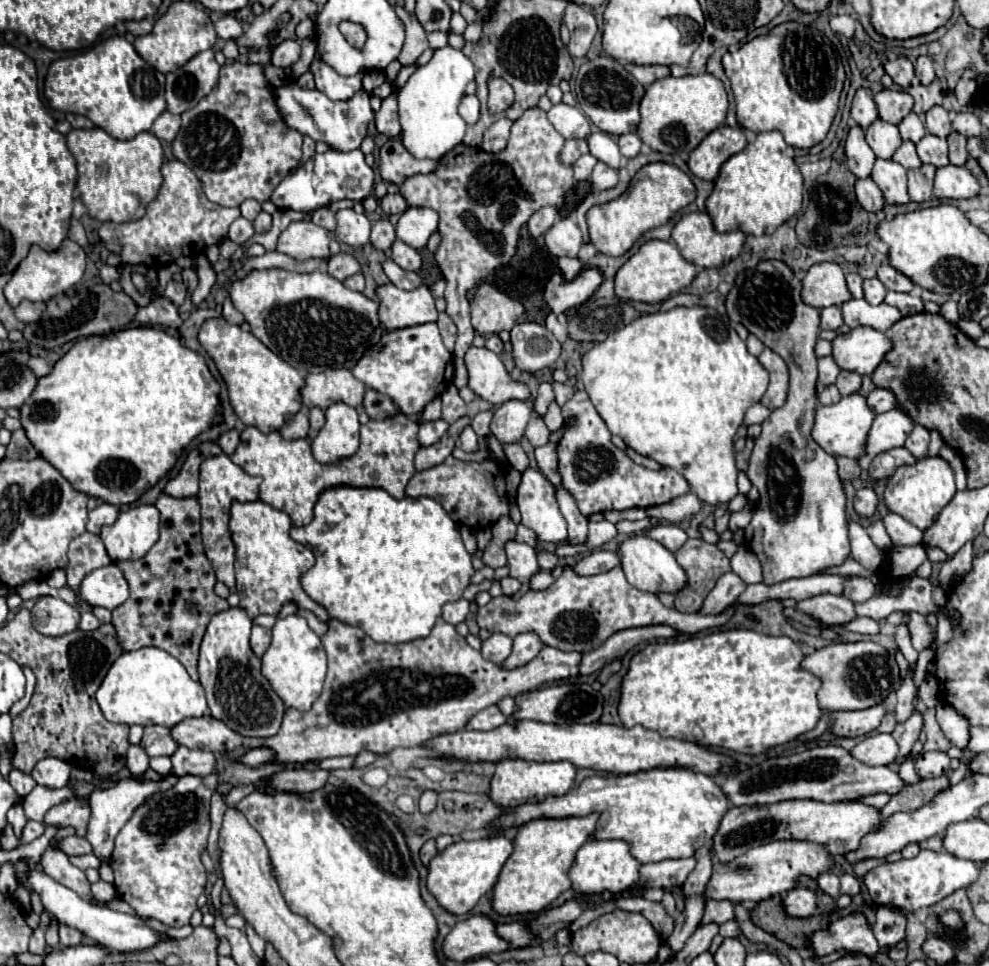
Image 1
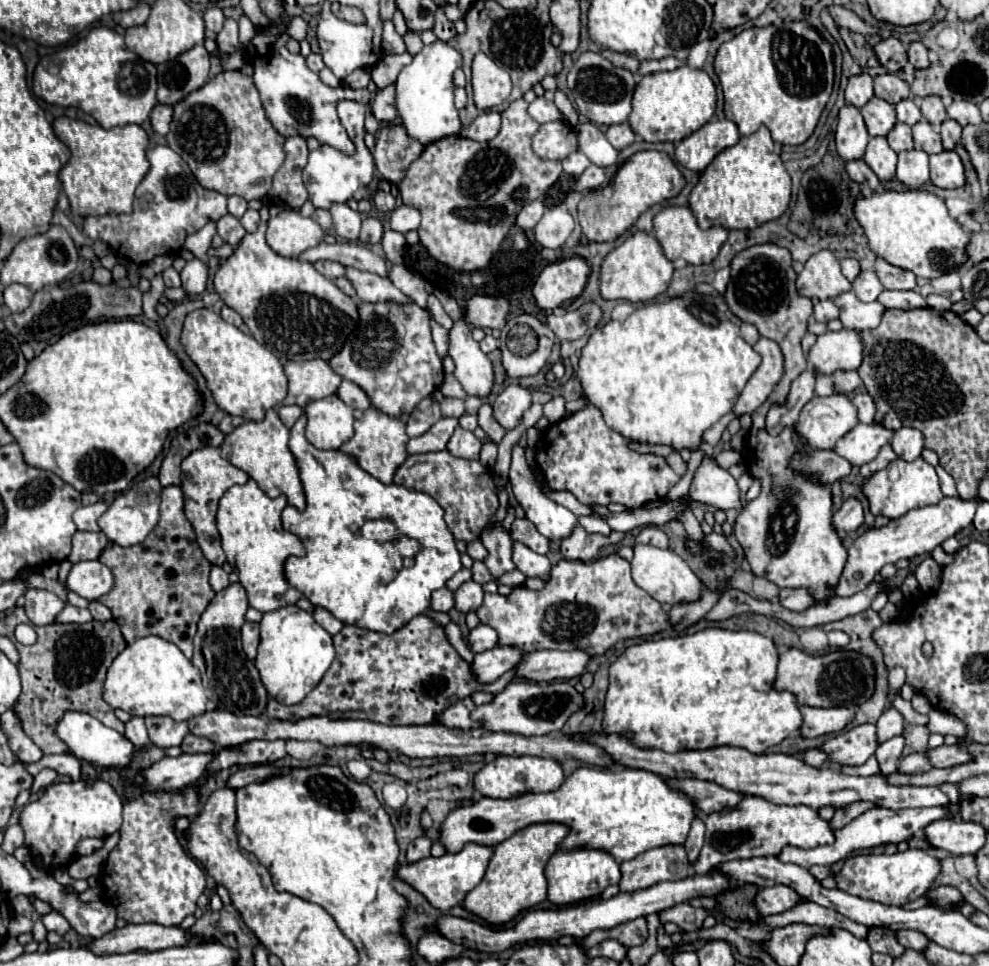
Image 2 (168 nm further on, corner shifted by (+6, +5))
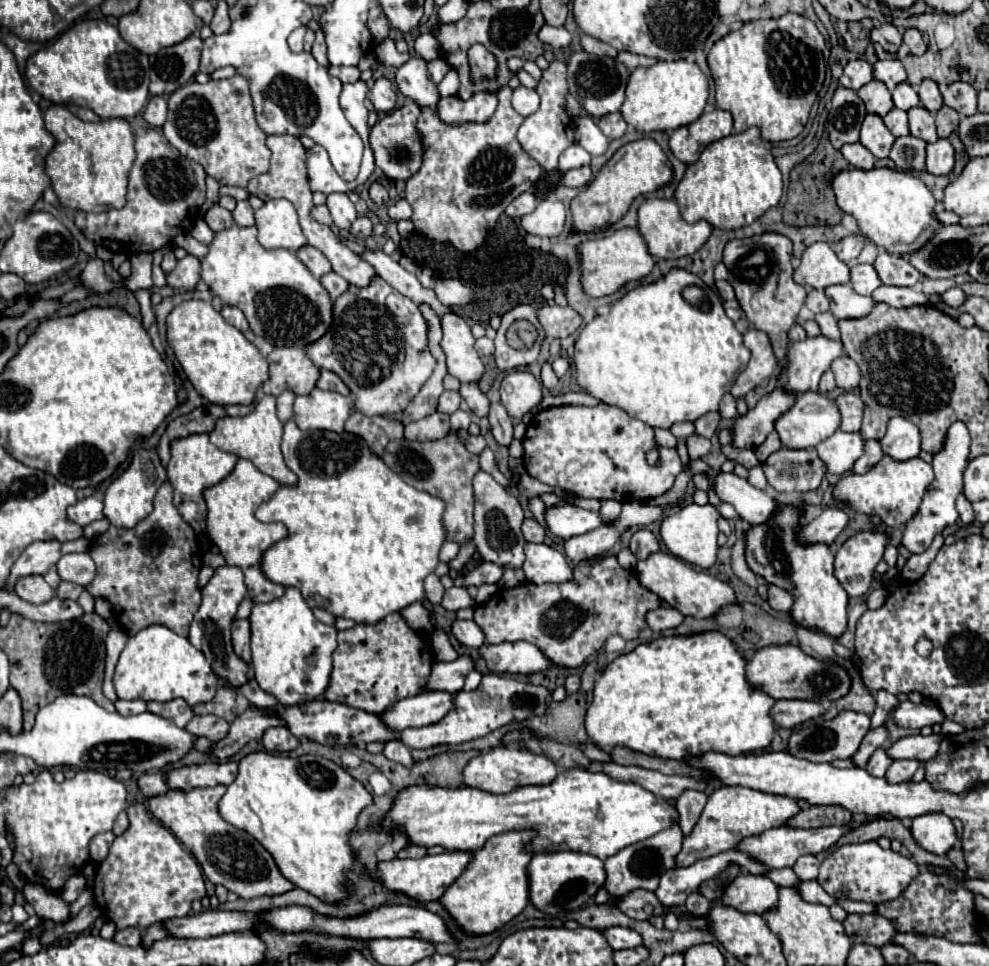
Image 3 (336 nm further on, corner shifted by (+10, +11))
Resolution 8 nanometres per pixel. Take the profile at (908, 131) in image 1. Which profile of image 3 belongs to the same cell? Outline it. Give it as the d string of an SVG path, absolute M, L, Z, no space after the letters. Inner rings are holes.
M903 82L903 84L899 84L899 86L893 90L893 102L895 102L895 108L907 112L907 110L919 106L919 96L917 96L917 92L909 86L909 82Z

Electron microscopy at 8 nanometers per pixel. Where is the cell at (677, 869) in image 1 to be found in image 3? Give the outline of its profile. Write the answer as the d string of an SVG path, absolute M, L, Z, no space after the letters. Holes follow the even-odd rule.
M675 824L671 828L665 828L663 832L657 832L655 836L651 836L643 842L637 842L633 846L623 848L615 856L609 856L605 860L605 872L607 872L605 888L607 888L607 892L611 896L625 896L627 892L633 892L639 888L655 892L663 872L675 868L675 856L679 854L681 842L683 842L683 834L681 834L681 828Z

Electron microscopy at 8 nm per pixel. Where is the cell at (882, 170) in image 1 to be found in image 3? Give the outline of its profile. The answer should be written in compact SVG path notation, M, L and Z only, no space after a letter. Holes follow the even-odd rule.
M867 114L861 126L861 144L879 160L879 158L889 156L893 142L895 142L895 136L887 130L883 120L879 116Z

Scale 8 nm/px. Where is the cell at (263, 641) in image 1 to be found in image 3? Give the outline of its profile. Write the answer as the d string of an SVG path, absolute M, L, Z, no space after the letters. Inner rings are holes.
M235 620L233 622L233 648L235 652L249 664L251 662L251 650L249 650L249 638L251 638L251 624L249 620Z

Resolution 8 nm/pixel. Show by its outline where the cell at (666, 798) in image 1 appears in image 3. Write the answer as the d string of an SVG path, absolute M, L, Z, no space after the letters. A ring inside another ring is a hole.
M571 768L559 772L547 786L523 786L509 794L491 794L469 786L455 790L409 786L395 798L395 806L387 812L383 826L405 830L417 846L443 846L451 852L479 850L495 834L533 828L537 836L529 848L535 854L571 848L607 860L675 822L679 822L677 808L669 800L639 788L639 784L613 780L605 772Z

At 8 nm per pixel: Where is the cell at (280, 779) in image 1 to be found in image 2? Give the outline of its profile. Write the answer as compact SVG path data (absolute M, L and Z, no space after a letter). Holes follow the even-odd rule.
M249 766L249 768L243 768L243 770L237 770L235 774L229 776L227 780L227 786L237 790L237 788L243 788L251 782L261 782L273 774L277 774L279 770L273 768L273 766Z

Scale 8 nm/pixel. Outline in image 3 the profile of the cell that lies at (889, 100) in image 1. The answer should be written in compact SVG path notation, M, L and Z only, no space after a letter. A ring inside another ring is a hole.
M879 60L873 66L873 78L883 82L889 90L895 90L897 84L907 80L907 72L899 60Z

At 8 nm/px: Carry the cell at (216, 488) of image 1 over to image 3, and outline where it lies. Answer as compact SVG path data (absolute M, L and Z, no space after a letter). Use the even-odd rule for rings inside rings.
M207 434L187 436L171 444L171 460L167 466L167 478L175 492L173 504L179 510L181 518L195 530L195 534L205 540L207 540L207 528L205 528L207 526L207 504L203 498L203 490L227 478L233 472L235 464L237 464L237 456L219 450L215 444L209 442Z

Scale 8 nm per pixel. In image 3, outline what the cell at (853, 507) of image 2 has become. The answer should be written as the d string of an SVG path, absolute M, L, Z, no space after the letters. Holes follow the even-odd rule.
M837 506L825 508L815 520L801 526L799 538L805 544L815 544L815 542L831 544L845 530L847 522L849 522L849 516L841 508Z

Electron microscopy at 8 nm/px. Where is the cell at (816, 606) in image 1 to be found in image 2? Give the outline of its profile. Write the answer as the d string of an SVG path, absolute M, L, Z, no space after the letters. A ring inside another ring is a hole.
M785 588L779 592L779 602L787 608L787 610L795 610L795 612L803 612L807 608L811 608L815 604L815 600L811 598L811 594L807 594L807 590L803 588Z

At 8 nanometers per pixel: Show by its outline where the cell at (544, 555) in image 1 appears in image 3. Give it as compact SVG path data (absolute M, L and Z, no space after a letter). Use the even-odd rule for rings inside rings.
M525 518L521 530L523 530L523 536L525 536L527 542L541 544L543 538L545 538L545 528L537 520L533 520L533 518Z

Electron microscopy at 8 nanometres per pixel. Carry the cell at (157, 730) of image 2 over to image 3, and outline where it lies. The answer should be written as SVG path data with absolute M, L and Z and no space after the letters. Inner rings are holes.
M181 698L169 700L169 702L149 702L147 710L155 712L157 716L167 716L167 720L175 720L179 728L185 728L187 722L193 718L193 710Z

